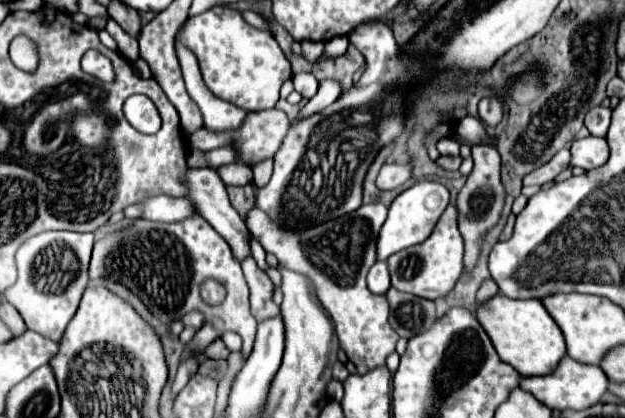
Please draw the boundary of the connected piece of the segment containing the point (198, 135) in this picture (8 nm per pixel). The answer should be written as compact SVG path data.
M271 108L271 110L261 110L261 112L249 112L241 124L241 128L237 130L229 130L229 132L213 132L207 128L199 128L195 134L191 134L191 146L197 150L213 150L225 144L233 144L239 152L239 158L243 164L253 164L253 162L261 162L265 158L275 156L275 152L279 150L287 130L289 130L291 122L285 116L285 112L281 112L279 108Z

